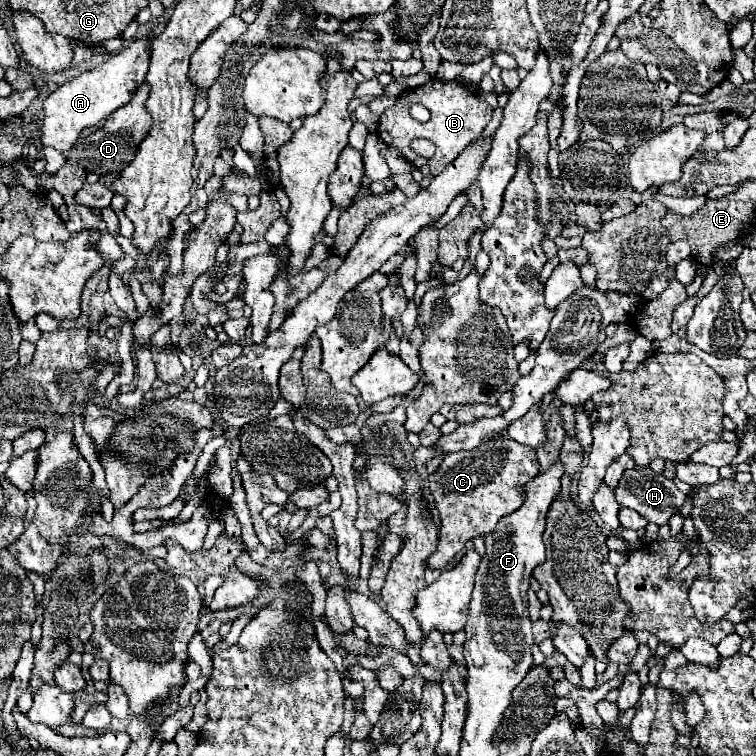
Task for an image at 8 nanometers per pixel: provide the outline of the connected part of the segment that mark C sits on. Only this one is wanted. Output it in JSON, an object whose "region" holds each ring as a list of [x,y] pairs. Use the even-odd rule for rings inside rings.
{"region":[[[506,436],[484,440],[470,452],[448,454],[436,468],[436,472],[428,476],[428,490],[434,498],[442,528],[438,548],[426,560],[426,566],[432,570],[440,570],[466,546],[468,540],[490,534],[502,516],[522,506],[524,494],[520,492],[520,488],[538,472],[540,464],[536,458],[536,450],[522,446]]]}

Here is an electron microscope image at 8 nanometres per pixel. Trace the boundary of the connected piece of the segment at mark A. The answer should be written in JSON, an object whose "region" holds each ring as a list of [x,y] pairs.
{"region":[[[140,38],[134,40],[124,52],[118,56],[110,56],[98,68],[80,74],[78,78],[62,84],[44,100],[44,118],[40,128],[40,144],[52,146],[60,152],[66,152],[74,146],[82,130],[94,128],[102,124],[116,108],[126,104],[136,88],[146,80],[148,64],[150,64],[150,40]]]}

